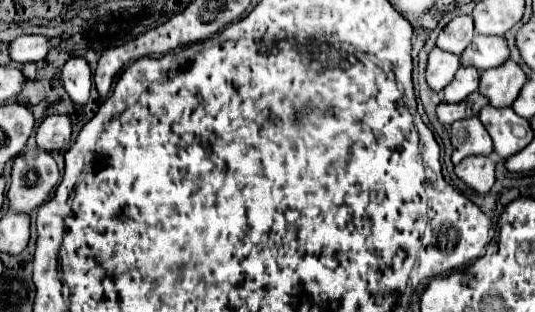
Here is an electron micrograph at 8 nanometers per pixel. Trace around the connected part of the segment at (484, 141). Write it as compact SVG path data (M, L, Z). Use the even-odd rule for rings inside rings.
M476 116L454 122L450 126L450 138L454 146L452 154L454 166L458 166L458 162L468 156L490 156L490 152L494 150L492 138L488 136L486 128Z

